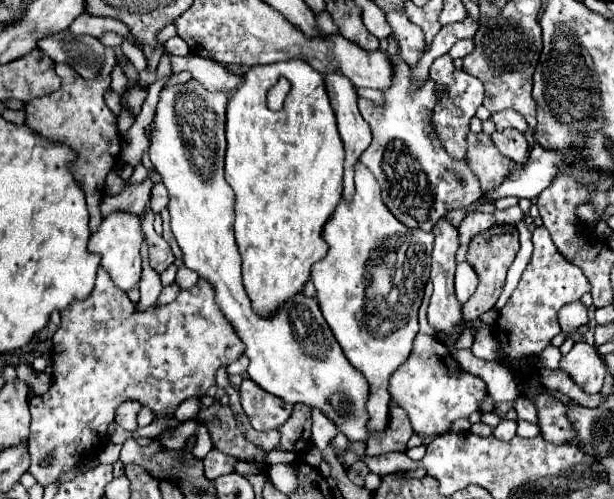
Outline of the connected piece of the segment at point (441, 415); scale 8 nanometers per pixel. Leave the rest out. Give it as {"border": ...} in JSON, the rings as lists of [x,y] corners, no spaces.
{"border":[[[428,281],[424,290],[422,306],[418,312],[420,330],[414,338],[412,354],[410,354],[408,362],[404,362],[404,366],[400,366],[392,374],[390,388],[388,388],[394,402],[408,412],[414,432],[426,434],[426,436],[436,436],[436,434],[448,432],[450,424],[454,420],[468,418],[472,412],[476,412],[480,408],[480,402],[486,398],[484,380],[464,372],[452,358],[450,350],[442,342],[434,340],[436,330],[426,320],[426,308],[428,308],[432,292],[433,285],[431,281]]]}

